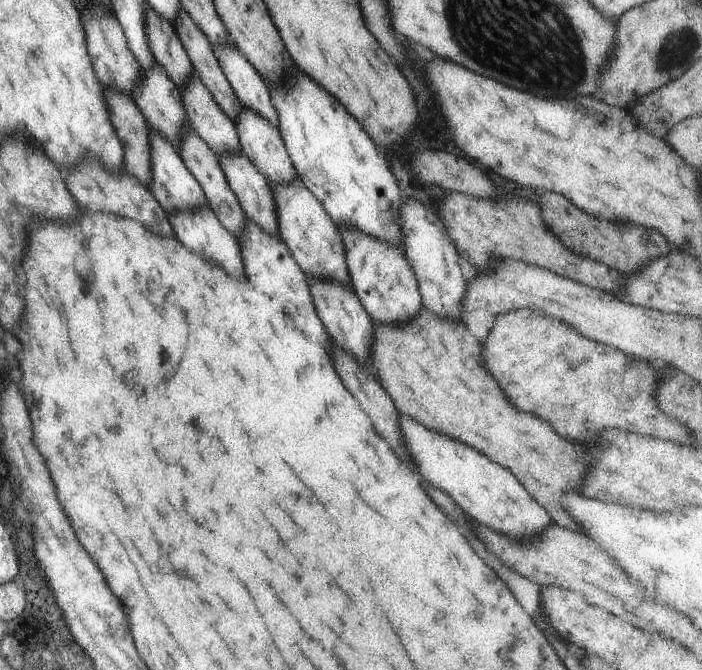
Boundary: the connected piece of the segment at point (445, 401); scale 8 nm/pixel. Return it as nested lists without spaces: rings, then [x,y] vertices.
[[[420,307],[417,316],[410,323],[397,326],[373,323],[370,346],[369,356],[371,364],[377,370],[379,384],[393,398],[393,404],[401,414],[409,414],[413,420],[419,420],[419,424],[425,424],[425,428],[443,432],[485,454],[495,464],[509,468],[513,476],[523,482],[521,486],[531,494],[531,498],[549,516],[553,516],[556,525],[571,532],[579,530],[575,528],[575,524],[571,524],[567,512],[559,508],[557,494],[577,490],[575,480],[579,480],[579,472],[584,473],[590,465],[587,464],[589,458],[575,444],[559,438],[543,420],[525,412],[515,412],[511,408],[511,404],[497,388],[495,380],[491,380],[491,376],[487,376],[487,372],[479,364],[479,343],[469,334],[465,324],[459,322],[459,318],[451,320]]]

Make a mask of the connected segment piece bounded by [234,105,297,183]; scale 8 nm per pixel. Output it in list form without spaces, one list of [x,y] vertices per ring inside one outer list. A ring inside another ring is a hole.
[[[241,105],[237,111],[234,125],[240,150],[257,169],[257,172],[266,178],[267,182],[278,183],[281,181],[286,183],[297,177],[289,155],[285,150],[283,139],[274,124],[265,120],[260,114],[253,112],[250,108]]]

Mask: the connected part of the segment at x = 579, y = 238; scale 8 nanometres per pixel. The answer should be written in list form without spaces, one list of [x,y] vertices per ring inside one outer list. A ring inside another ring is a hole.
[[[553,192],[537,194],[541,220],[552,234],[576,255],[586,256],[620,273],[634,273],[643,263],[662,257],[671,250],[671,244],[657,230],[633,223],[614,223],[598,219]]]

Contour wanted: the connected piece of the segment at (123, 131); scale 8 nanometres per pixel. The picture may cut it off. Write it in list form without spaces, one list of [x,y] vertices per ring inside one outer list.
[[[103,90],[109,120],[123,147],[122,162],[125,170],[141,184],[148,184],[150,162],[148,126],[141,111],[125,91]]]

